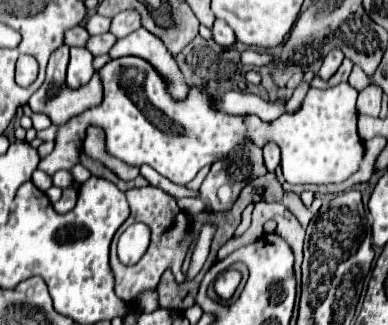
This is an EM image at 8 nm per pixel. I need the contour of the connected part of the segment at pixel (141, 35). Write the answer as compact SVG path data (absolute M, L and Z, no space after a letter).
M143 27L129 33L127 37L117 39L115 45L109 49L111 59L125 57L125 55L135 55L135 57L147 59L147 63L151 63L153 69L157 69L157 73L163 79L167 79L169 93L173 99L185 99L185 95L189 93L189 83L181 75L175 59L165 49L163 41L157 39L155 35L149 35L149 31L145 31Z

